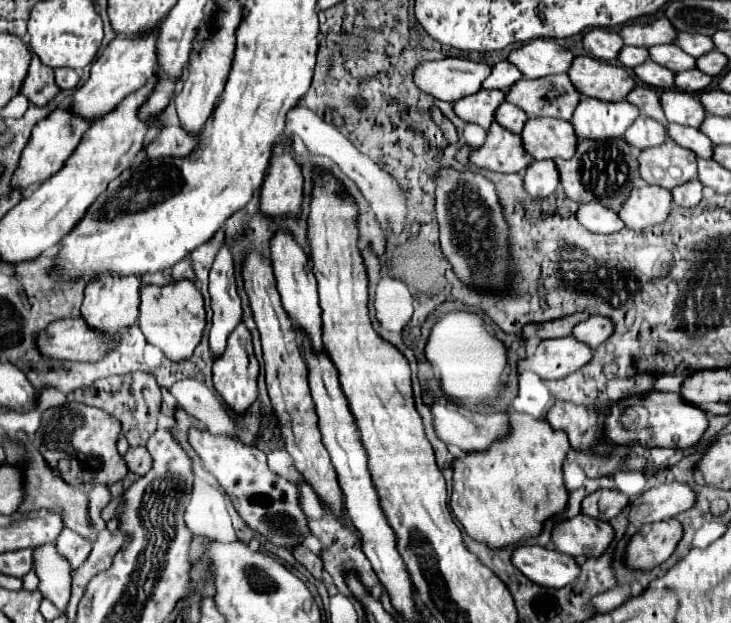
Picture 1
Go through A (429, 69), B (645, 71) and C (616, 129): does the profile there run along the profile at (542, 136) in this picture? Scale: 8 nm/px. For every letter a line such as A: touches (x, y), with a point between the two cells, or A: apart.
A: apart
B: apart
C: touches (574, 130)

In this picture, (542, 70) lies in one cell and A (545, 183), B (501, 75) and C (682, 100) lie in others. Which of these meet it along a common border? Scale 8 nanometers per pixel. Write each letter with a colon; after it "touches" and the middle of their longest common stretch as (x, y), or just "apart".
A: apart
B: touches (517, 67)
C: apart

